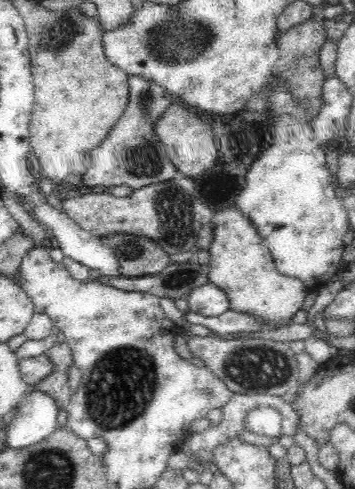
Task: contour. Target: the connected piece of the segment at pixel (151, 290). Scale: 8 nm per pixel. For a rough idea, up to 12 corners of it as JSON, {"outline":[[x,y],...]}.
{"outline":[[197,260],[169,263],[157,274],[96,281],[119,290],[186,299],[207,284]]}

